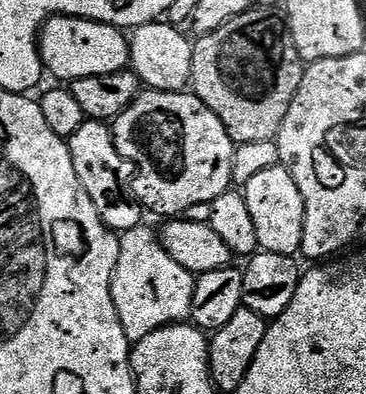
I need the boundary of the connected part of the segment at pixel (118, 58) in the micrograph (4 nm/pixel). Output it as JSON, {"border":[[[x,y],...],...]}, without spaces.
{"border":[[[51,17],[43,26],[40,48],[47,72],[64,80],[61,81],[64,83],[121,73],[131,62],[130,41],[123,30],[83,17]]]}

